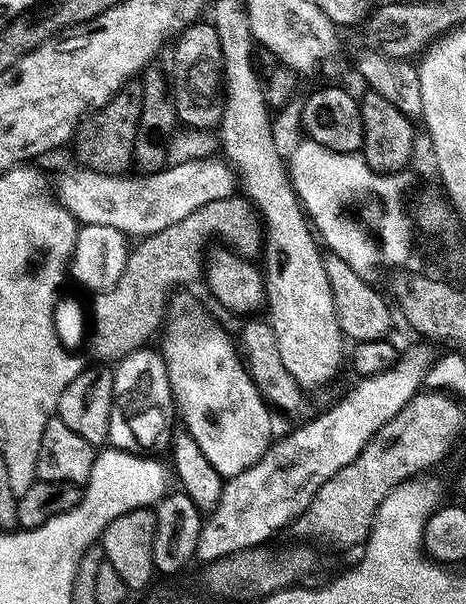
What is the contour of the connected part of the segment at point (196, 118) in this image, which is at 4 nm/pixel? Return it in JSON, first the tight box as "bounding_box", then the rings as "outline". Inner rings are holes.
{"bounding_box":[172,21,224,130],"outline":[[[213,21],[193,22],[177,35],[172,68],[177,121],[183,127],[210,130],[220,122],[220,95],[224,90],[220,36],[216,36]]]}

